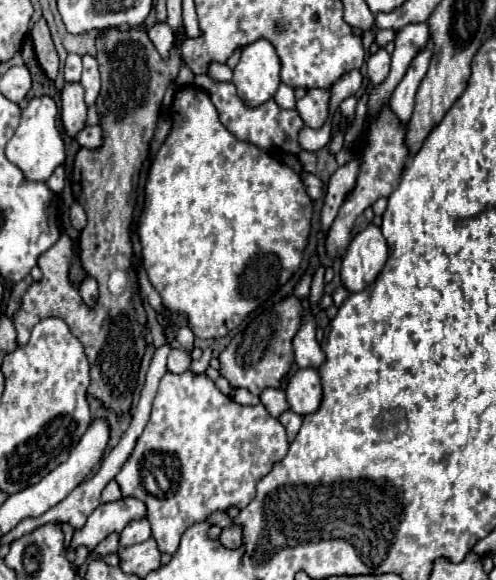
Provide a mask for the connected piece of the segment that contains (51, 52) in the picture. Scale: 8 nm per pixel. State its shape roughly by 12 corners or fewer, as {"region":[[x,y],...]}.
{"region":[[45,18],[33,26],[35,56],[47,78],[55,80],[59,56]]}

